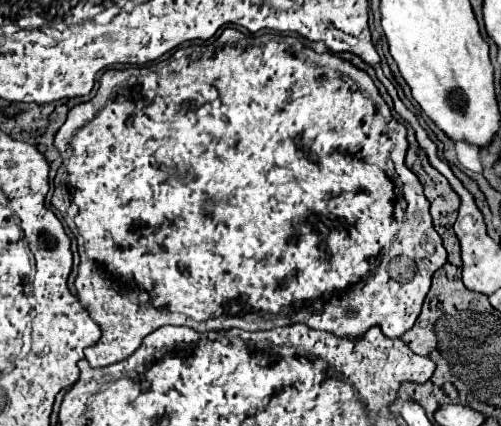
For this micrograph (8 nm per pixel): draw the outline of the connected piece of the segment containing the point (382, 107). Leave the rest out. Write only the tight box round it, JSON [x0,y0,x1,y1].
[51,29,447,367]

